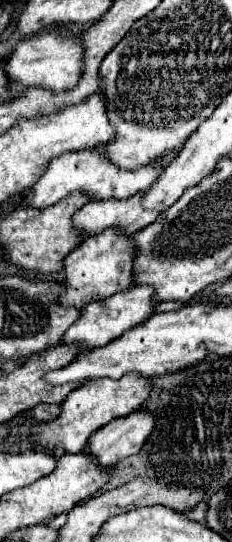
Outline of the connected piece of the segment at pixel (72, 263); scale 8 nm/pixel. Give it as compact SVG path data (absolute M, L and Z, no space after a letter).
M108 229L98 237L86 239L64 259L62 267L66 273L66 277L62 279L64 293L60 295L58 303L62 307L84 309L90 301L102 301L114 293L126 291L132 281L132 255L134 255L132 237L120 237L118 233L114 233L114 229Z

